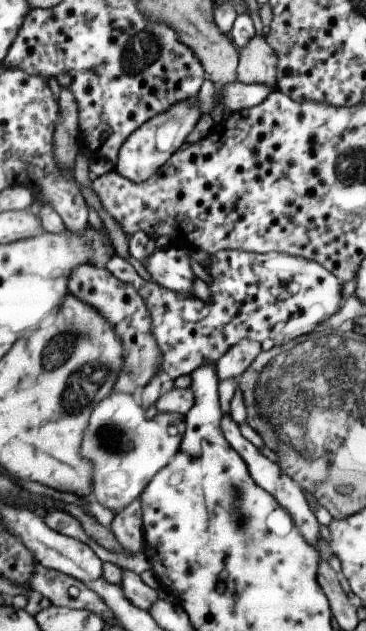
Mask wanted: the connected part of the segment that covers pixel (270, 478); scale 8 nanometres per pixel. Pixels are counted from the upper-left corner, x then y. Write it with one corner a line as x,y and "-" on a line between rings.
228,413
223,414
222,419
220,419
220,431
222,431
222,435
230,444
230,447
232,447
232,449
238,453
240,459
244,461
252,481
254,481
258,487
261,487
264,491
266,491
266,493
272,495
272,497
276,500
276,503
288,512
288,515
292,518
294,525
297,527
298,533
300,533
300,535
304,538
304,541
306,541
308,545
314,547
314,549
316,549
316,553
318,553
316,543
319,540
319,524
316,517
314,517
314,513
308,508
306,499
300,490
301,487
295,481
292,481
288,475
282,473
276,463
272,463
270,459
266,459
266,457
264,457
264,455
262,455
262,453
260,453
259,450
252,445
252,441
242,437
242,434
238,429
238,424
232,421
232,418

